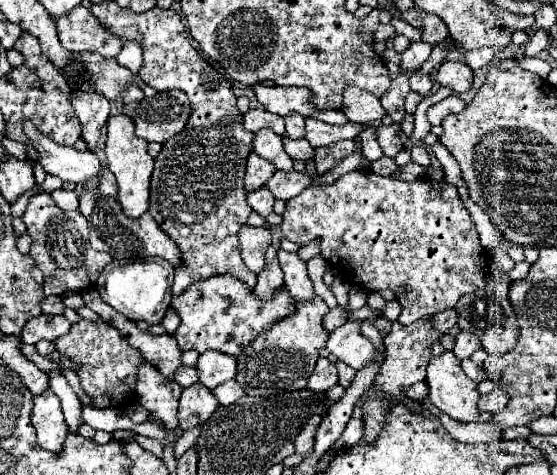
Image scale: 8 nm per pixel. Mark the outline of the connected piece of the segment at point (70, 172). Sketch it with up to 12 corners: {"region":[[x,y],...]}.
{"region":[[30,120],[24,134],[46,174],[78,184],[98,176],[100,160],[46,138]]}

